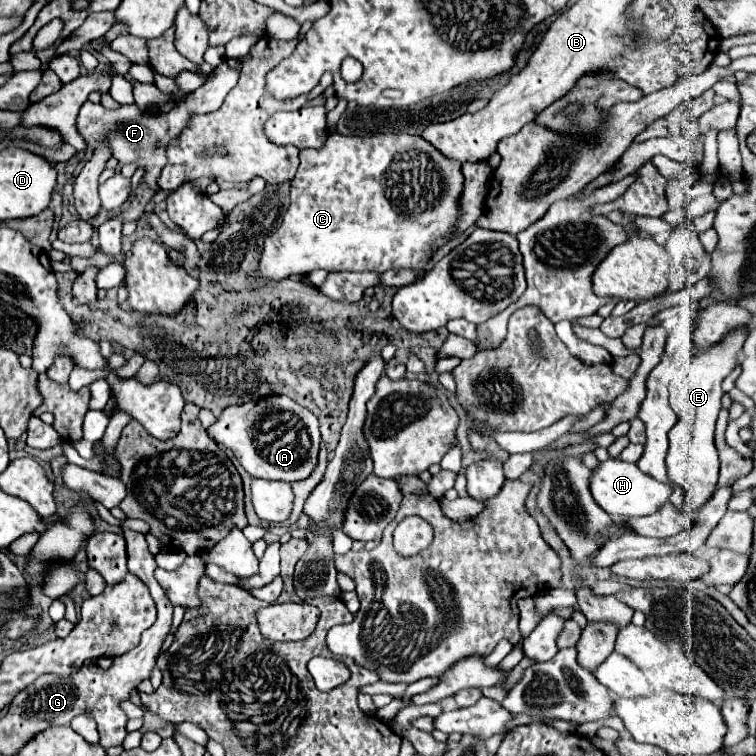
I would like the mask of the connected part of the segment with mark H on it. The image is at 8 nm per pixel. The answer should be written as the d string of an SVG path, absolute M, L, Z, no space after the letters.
M609 459L599 463L591 475L591 495L593 499L613 517L625 521L627 517L645 517L659 511L661 505L669 501L671 487L667 483L655 481L651 475L643 473L635 463L625 463L621 459Z

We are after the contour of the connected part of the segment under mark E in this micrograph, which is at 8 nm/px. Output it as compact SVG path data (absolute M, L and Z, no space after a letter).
M747 329L733 331L719 345L699 351L689 365L689 377L671 393L671 407L677 413L677 423L669 433L669 453L665 459L667 477L673 485L685 491L687 507L691 511L699 511L717 491L719 457L713 443L713 431L721 411L721 381L737 365L737 355L747 339L747 333Z

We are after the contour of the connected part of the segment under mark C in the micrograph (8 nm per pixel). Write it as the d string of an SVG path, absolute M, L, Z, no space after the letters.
M331 133L323 149L303 149L301 151L301 165L297 169L297 175L291 181L291 205L289 211L283 217L281 227L271 233L265 241L261 261L255 269L253 275L247 279L247 287L255 289L267 283L279 283L291 275L309 275L315 269L325 269L325 271L389 271L395 267L415 267L419 275L425 271L425 267L431 261L431 255L449 241L447 233L457 221L457 201L463 191L463 173L461 165L455 161L449 161L443 157L433 145L429 145L423 137L417 135L407 135L407 133L377 133L369 137L345 137L339 133Z

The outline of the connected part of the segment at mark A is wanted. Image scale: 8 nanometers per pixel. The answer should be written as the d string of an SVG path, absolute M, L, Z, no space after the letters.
M271 395L259 403L229 405L221 417L207 429L209 437L231 449L243 469L259 479L275 481L303 481L315 465L319 453L319 421L305 407L297 405L285 395Z

